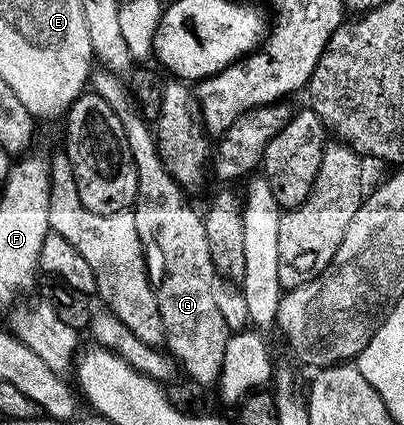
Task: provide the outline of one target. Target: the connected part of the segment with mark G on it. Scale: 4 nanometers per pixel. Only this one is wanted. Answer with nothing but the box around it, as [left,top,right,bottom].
[91,70,229,387]

